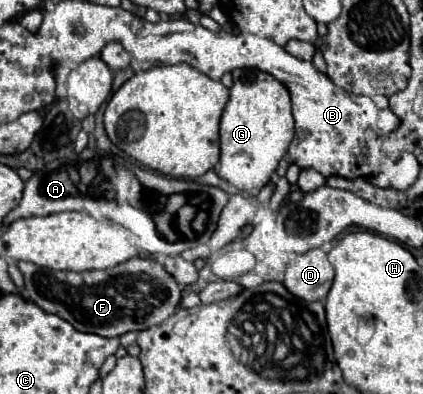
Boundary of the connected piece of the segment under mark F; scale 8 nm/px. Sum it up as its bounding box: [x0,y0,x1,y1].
[19,257,181,337]

